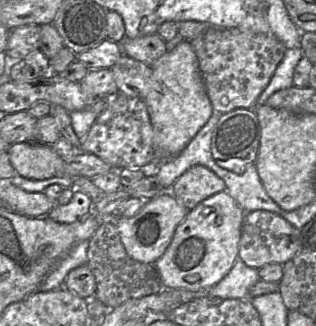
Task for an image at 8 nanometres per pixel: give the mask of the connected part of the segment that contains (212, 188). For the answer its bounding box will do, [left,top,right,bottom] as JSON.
[170,165,225,211]

